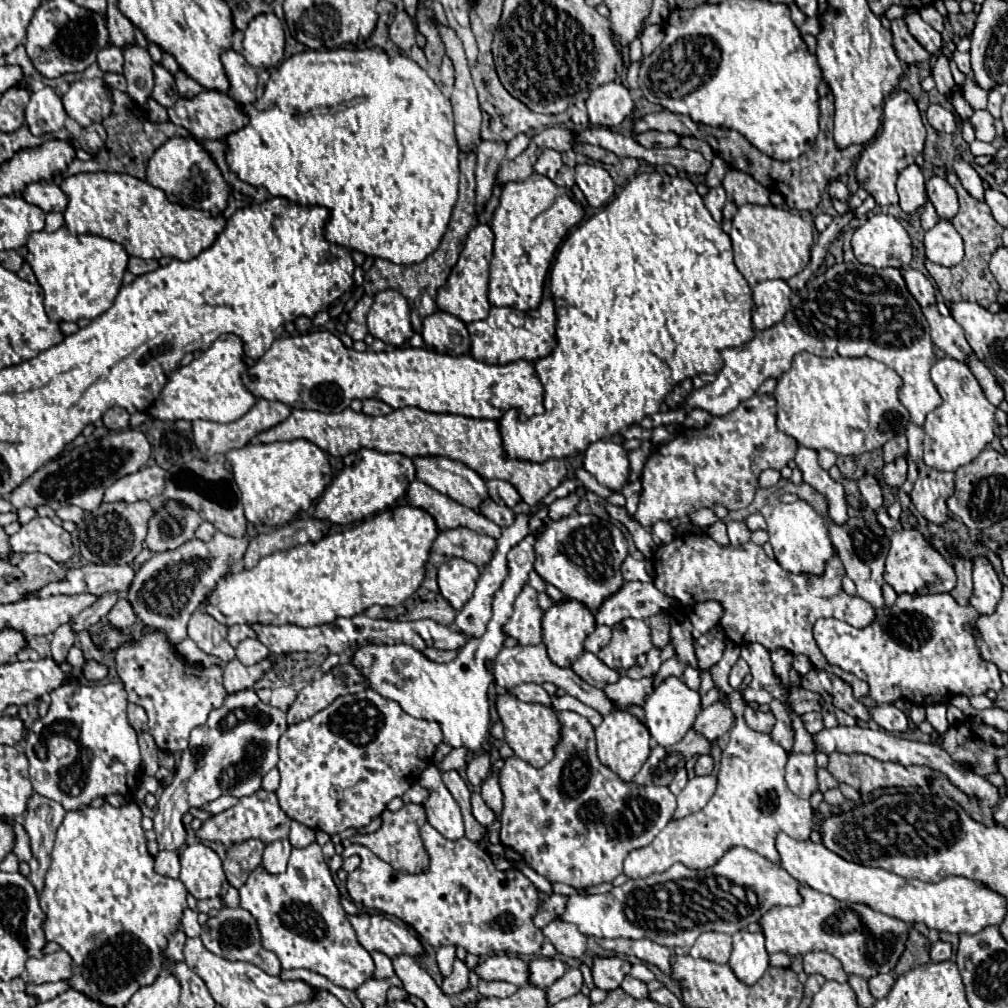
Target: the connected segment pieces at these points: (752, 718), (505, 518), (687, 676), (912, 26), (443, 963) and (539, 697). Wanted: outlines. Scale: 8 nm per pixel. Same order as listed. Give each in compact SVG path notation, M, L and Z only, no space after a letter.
M745 707L745 723L759 733L769 733L775 725L773 721L773 713L761 713L761 711L753 711L751 707Z
M489 499L489 501L483 501L481 513L483 513L487 519L495 521L499 527L509 527L509 523L513 523L513 519L515 519L515 511L513 511L513 509L501 507L501 505L497 505L497 503L491 501L491 499Z
M687 665L685 671L683 671L683 675L681 675L681 681L683 681L689 689L697 691L697 689L699 689L699 683L701 683L701 679L699 679L699 671Z
M919 13L905 15L903 21L909 25L909 33L911 33L929 53L937 53L937 51L941 49L941 45L943 45L941 35L939 35L931 25L927 25L927 23L919 17Z
M445 945L437 951L437 965L441 969L443 975L449 975L453 969L453 961L455 961L455 947L453 945Z
M523 683L519 687L515 687L511 691L517 699L521 701L529 701L529 703L541 703L541 705L547 705L551 707L551 695L537 683Z

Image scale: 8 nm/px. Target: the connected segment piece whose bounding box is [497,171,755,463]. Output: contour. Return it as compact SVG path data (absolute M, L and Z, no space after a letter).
M641 173L633 181L625 185L625 189L599 213L595 213L591 219L587 219L583 225L575 227L563 245L557 251L555 263L551 267L551 295L555 303L555 349L533 363L533 369L537 371L539 381L545 389L545 413L533 415L525 421L519 419L517 409L505 411L505 415L497 421L499 433L503 441L503 455L505 459L521 459L531 463L543 463L547 459L565 459L573 457L577 453L585 453L589 443L595 443L599 439L609 439L617 435L621 429L627 429L635 423L639 423L643 417L653 415L659 411L665 395L679 385L683 379L691 379L699 373L719 373L723 367L721 351L727 347L739 347L755 337L755 329L751 325L751 311L753 311L753 293L745 281L745 277L739 273L739 269L733 263L733 249L729 235L721 229L721 223L717 223L711 213L705 209L701 195L697 193L695 185L685 177L671 177L667 173Z

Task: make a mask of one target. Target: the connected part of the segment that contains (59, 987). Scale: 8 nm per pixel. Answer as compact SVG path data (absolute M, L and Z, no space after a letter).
M25 981L25 989L29 991L29 995L37 995L39 1001L49 1001L57 995L61 995L63 991L69 989L69 981L61 981L61 983L43 983L43 985L33 985L29 981Z

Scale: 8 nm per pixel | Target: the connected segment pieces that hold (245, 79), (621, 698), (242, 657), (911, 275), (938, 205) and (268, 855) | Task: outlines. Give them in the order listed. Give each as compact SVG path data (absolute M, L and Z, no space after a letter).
M227 49L223 53L223 67L229 77L229 97L239 101L241 105L253 103L257 99L257 73L255 69L245 61L243 55L235 53L233 49Z
M621 677L617 683L607 685L603 691L617 707L627 707L627 705L643 705L651 687L653 687L653 679L645 677L635 681L629 677Z
M245 639L235 647L235 651L237 651L237 659L243 665L255 665L269 655L269 649L259 639Z
M905 267L903 269L903 277L907 281L907 287L909 287L911 295L919 301L921 307L927 307L927 305L935 303L935 287L921 271Z
M931 177L931 181L927 183L927 197L933 203L933 207L941 219L951 221L953 215L957 215L957 209L959 209L957 193L945 179Z
M287 839L273 841L265 847L263 859L261 859L259 865L269 873L283 873L285 867L287 867L289 853L291 853L291 843Z

